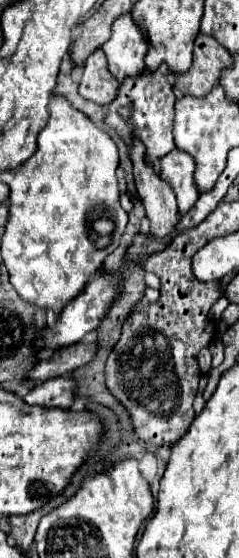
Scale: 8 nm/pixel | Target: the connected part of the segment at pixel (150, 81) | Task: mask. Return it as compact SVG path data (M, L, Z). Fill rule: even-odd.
M161 63L161 67L157 71L145 69L141 75L129 77L123 81L123 89L119 89L117 99L109 105L105 123L115 127L127 145L131 145L133 137L141 137L147 147L147 161L153 163L153 161L161 159L163 155L167 155L175 147L173 133L171 133L173 131L173 105L175 105L175 95L173 95L171 73L169 73L167 65ZM127 105L133 107L129 121L121 119L121 115L117 113L119 107L127 107Z

